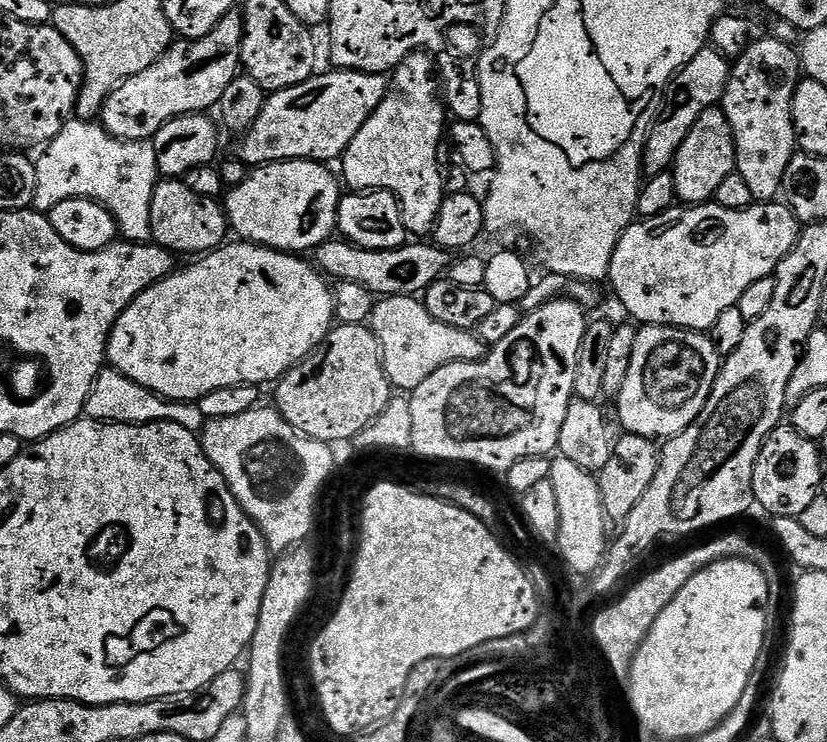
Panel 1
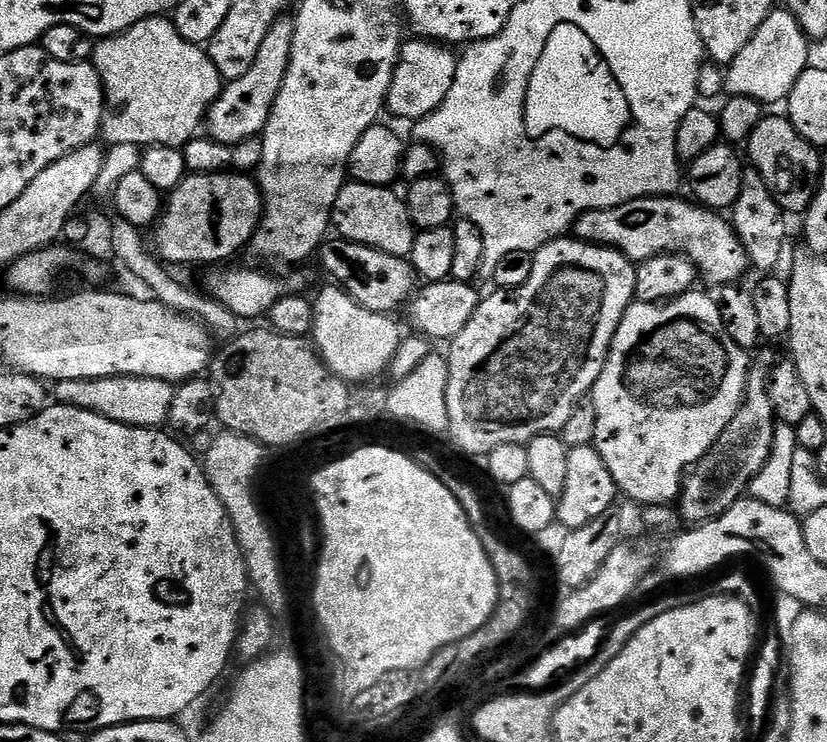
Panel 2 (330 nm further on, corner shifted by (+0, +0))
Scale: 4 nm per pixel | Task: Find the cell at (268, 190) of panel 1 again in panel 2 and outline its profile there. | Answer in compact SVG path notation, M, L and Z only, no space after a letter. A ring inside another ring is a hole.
M248 174L189 175L167 197L163 213L155 225L155 251L165 265L204 264L216 266L228 262L240 247L247 245L256 233L262 215L262 197L257 181Z

